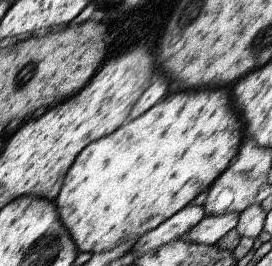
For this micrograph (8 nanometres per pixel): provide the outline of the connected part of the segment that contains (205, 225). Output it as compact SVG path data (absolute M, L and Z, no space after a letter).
M232 212L221 216L207 215L198 226L184 234L182 239L197 244L216 244L228 231L237 227L240 214L240 212Z

